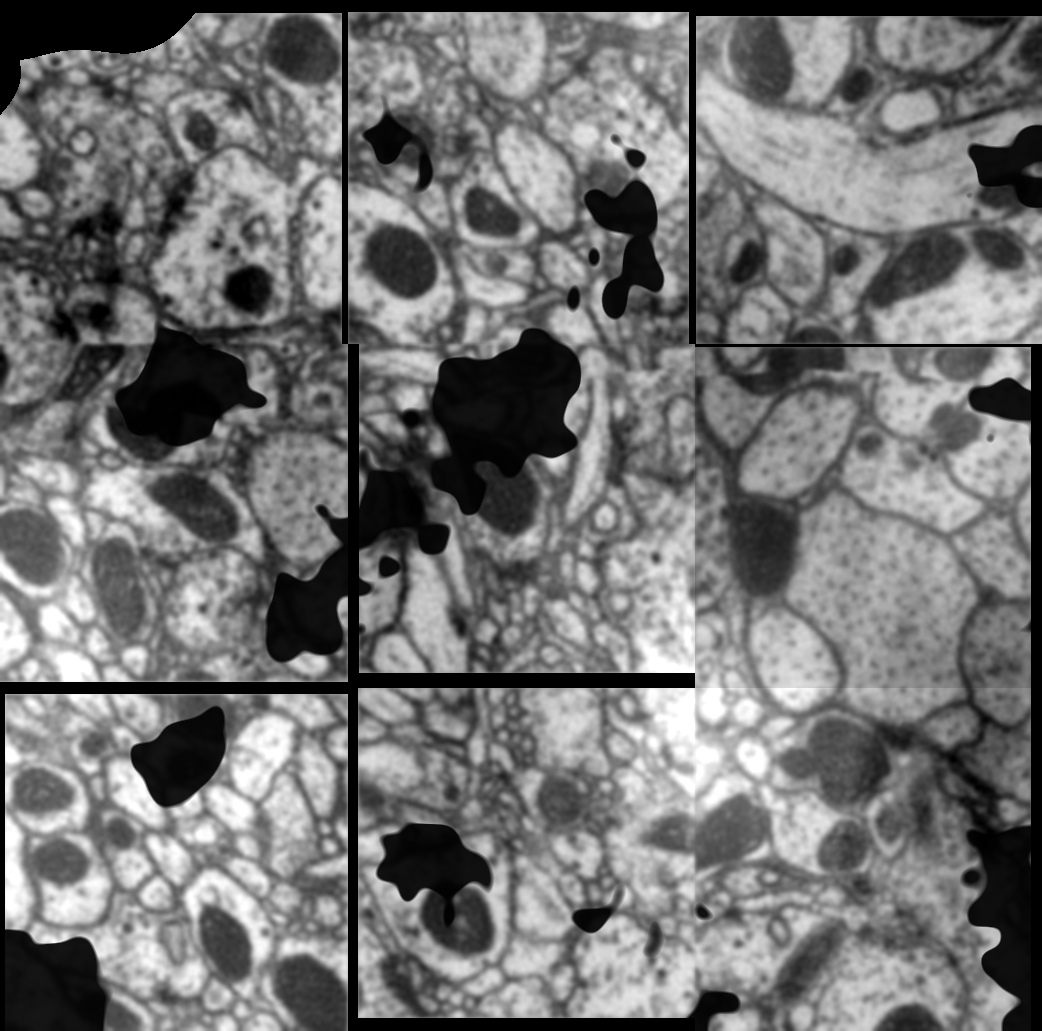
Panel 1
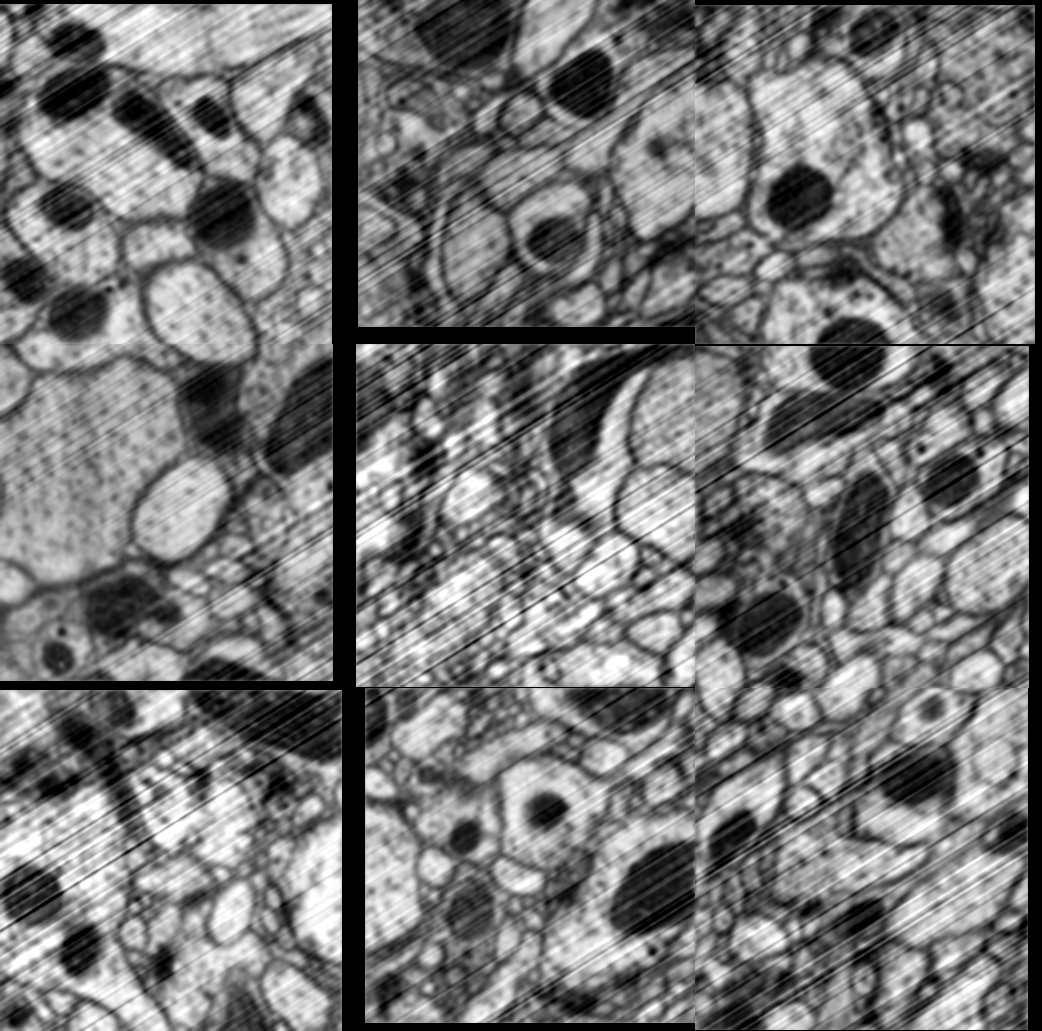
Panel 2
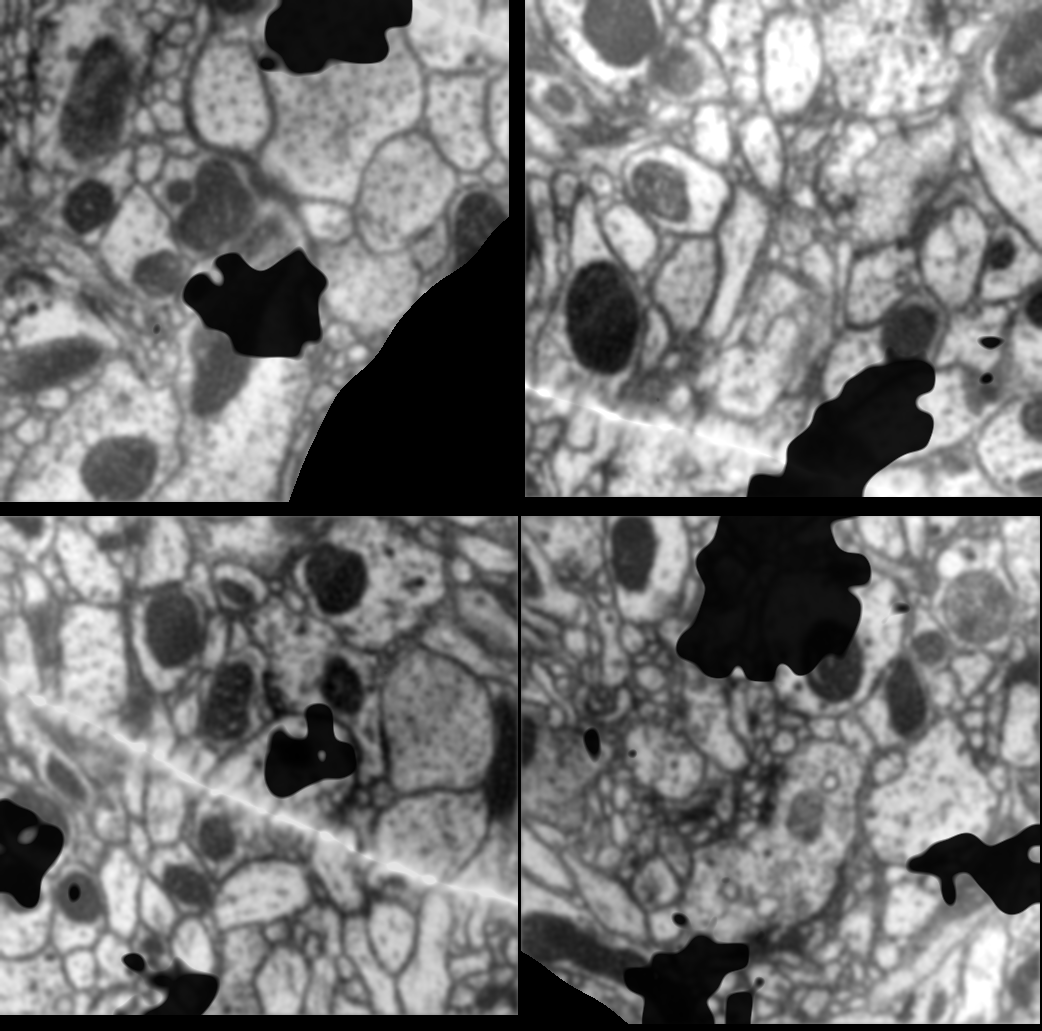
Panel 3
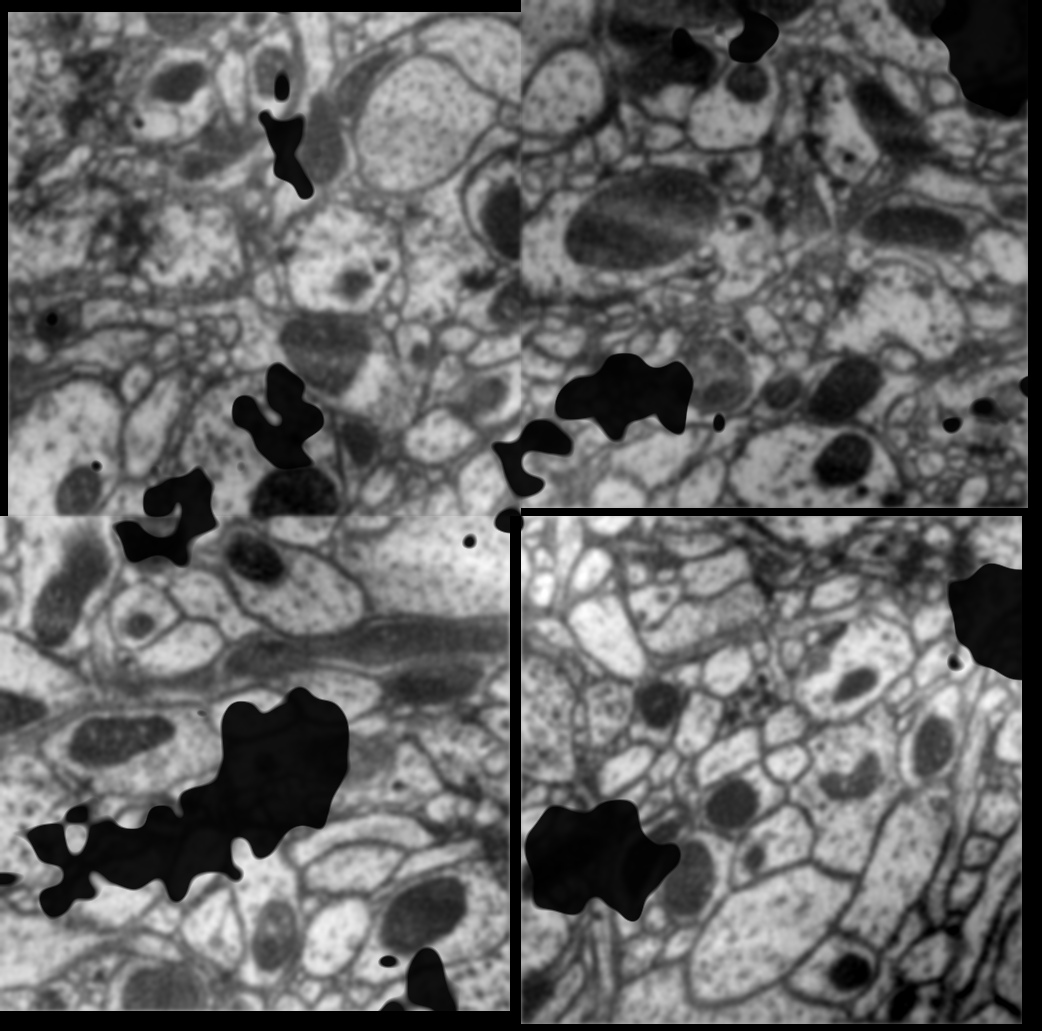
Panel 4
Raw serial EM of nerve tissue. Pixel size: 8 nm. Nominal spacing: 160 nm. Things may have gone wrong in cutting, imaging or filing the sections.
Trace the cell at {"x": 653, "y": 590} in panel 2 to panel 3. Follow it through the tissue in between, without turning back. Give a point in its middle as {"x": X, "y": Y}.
{"x": 379, "y": 982}

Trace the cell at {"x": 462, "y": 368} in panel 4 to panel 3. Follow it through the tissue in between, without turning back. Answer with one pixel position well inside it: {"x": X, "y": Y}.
{"x": 198, "y": 577}

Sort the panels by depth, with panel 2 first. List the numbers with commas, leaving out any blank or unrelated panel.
2, 1, 3, 4

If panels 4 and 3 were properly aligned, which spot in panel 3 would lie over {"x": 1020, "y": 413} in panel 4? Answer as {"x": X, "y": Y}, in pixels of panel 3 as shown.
{"x": 778, "y": 845}

